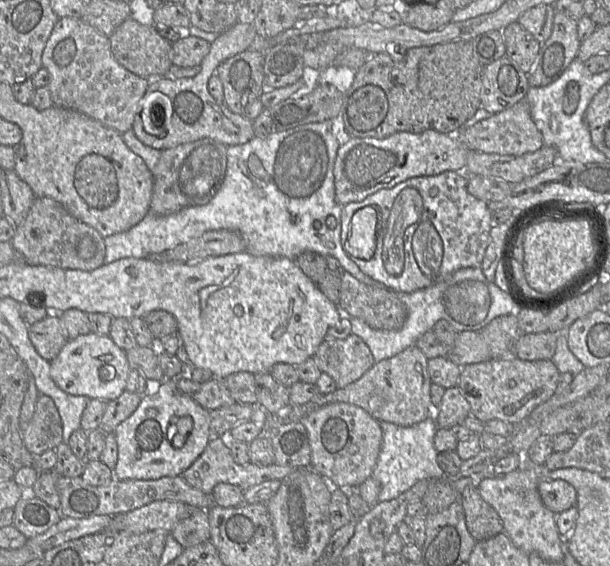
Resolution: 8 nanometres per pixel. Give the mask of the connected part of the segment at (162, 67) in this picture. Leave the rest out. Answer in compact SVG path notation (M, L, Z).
M130 17L110 35L109 42L111 52L118 63L149 81L165 76L172 65L171 42L159 35L154 25L144 25Z

